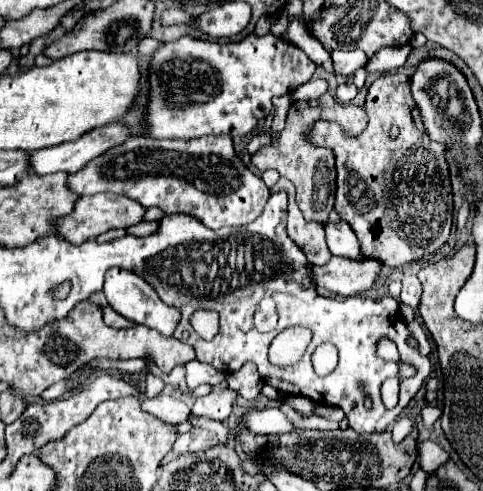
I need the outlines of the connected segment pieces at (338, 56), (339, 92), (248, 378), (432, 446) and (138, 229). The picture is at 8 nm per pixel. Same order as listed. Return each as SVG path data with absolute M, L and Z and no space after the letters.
M360 49L352 51L334 50L331 52L331 58L335 70L334 73L343 76L352 75L368 61L365 52Z
M354 83L342 84L336 89L336 96L342 102L349 102L357 95L358 90Z
M247 362L241 370L227 374L227 388L235 390L243 398L257 398L263 386L263 378L253 362Z
M423 442L419 446L419 454L421 454L421 468L425 472L437 472L439 466L449 462L449 454L435 442Z
M139 222L139 224L131 226L127 232L135 234L135 236L151 236L151 234L155 234L155 230L159 230L157 222Z

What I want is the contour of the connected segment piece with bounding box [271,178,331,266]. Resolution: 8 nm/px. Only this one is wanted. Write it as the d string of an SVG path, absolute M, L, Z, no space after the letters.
M279 178L271 192L285 190L289 194L289 216L287 216L287 236L303 250L311 266L321 266L331 258L325 242L325 228L315 222L307 222L295 202L295 186L287 178Z

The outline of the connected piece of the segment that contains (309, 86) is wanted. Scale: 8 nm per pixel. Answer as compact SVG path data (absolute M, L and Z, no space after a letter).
M323 79L313 80L299 86L291 93L291 98L297 100L314 100L328 91L328 83Z

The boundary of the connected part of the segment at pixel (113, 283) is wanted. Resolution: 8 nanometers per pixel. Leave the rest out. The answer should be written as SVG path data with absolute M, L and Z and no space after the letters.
M111 268L105 274L105 286L103 292L107 296L109 306L119 312L121 316L125 316L127 320L135 322L135 324L145 324L149 328L159 330L163 336L171 336L171 332L175 330L175 324L179 322L179 312L175 312L171 306L163 304L157 296L157 292L153 292L153 288L139 278L135 272L123 270L123 268Z

